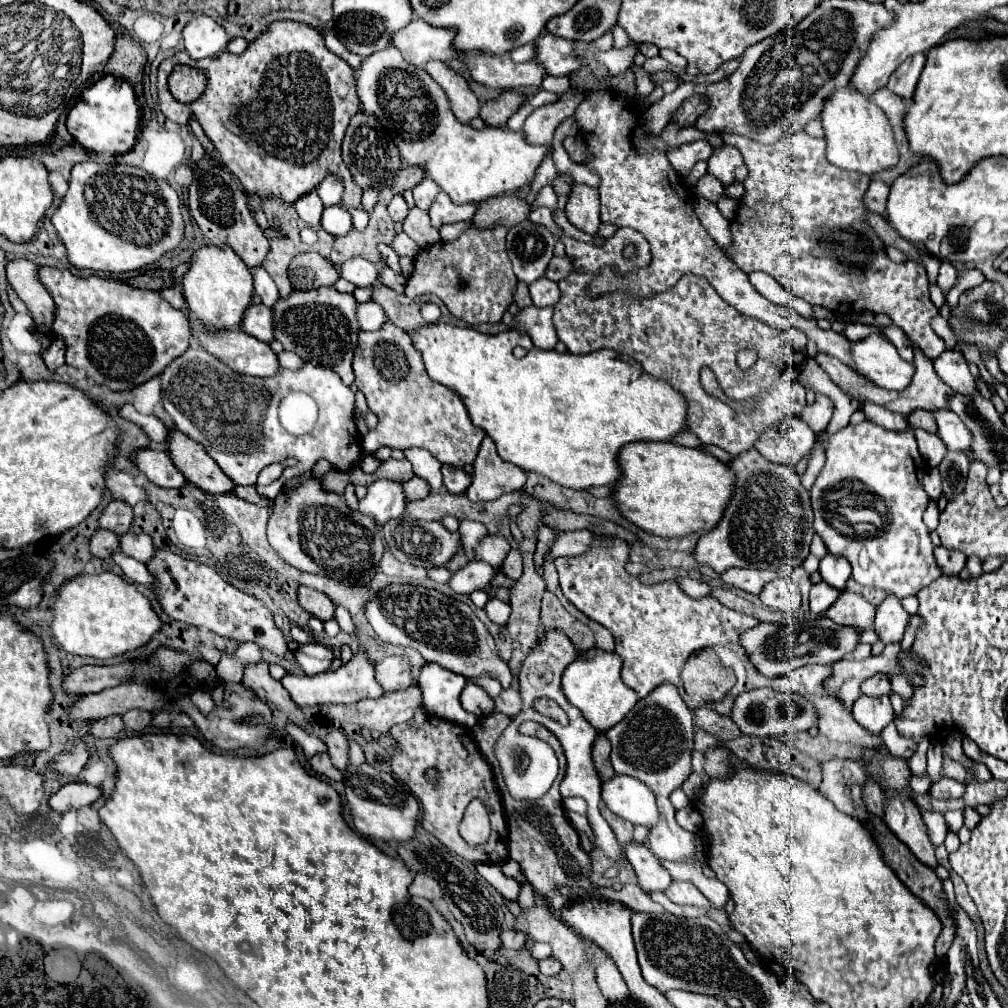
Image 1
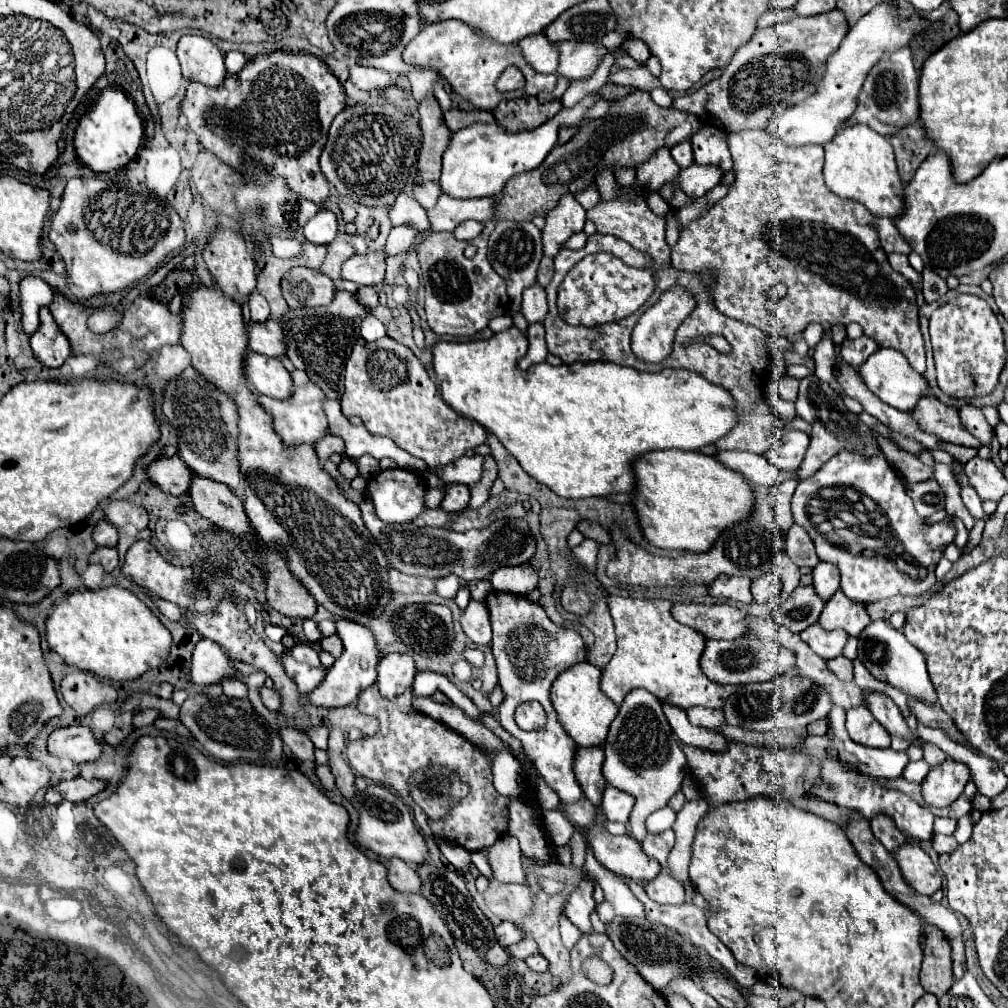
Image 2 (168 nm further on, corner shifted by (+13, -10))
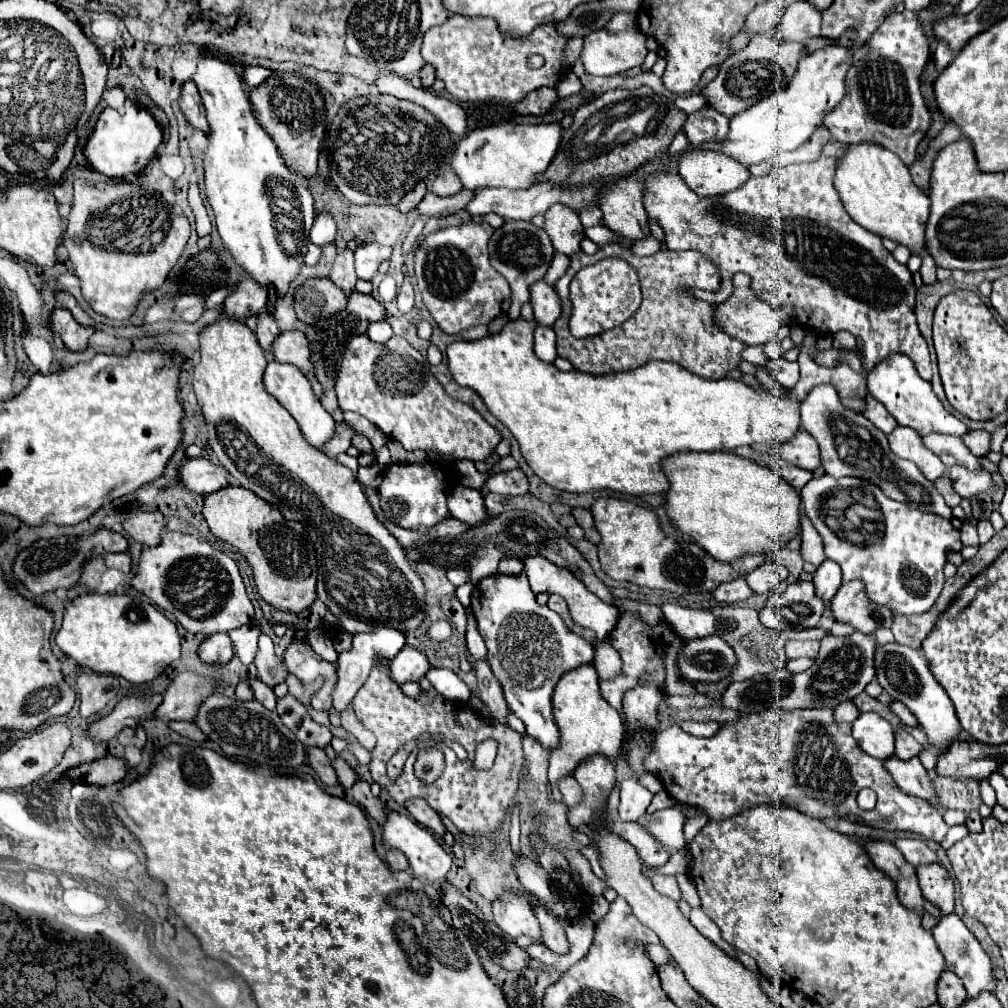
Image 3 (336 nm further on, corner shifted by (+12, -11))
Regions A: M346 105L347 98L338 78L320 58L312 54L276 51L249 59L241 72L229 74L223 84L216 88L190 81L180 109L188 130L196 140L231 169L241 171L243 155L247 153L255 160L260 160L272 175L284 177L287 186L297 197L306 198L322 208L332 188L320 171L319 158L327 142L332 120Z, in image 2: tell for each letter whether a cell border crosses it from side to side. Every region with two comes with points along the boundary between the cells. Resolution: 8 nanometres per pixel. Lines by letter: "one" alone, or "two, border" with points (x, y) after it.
A: one

